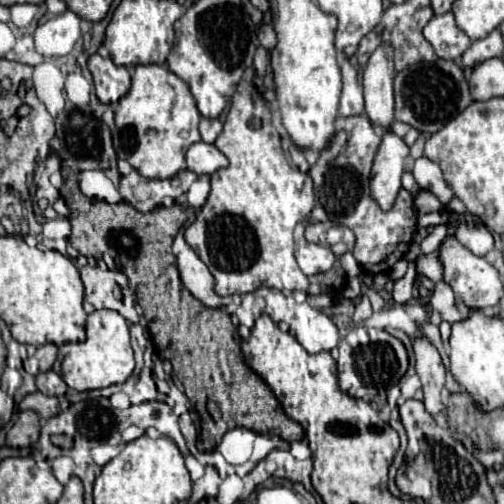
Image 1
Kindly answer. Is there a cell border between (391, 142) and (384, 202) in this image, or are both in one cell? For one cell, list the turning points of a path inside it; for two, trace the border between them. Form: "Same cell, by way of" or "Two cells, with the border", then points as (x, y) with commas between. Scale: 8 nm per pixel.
Same cell, by way of (387, 197)

